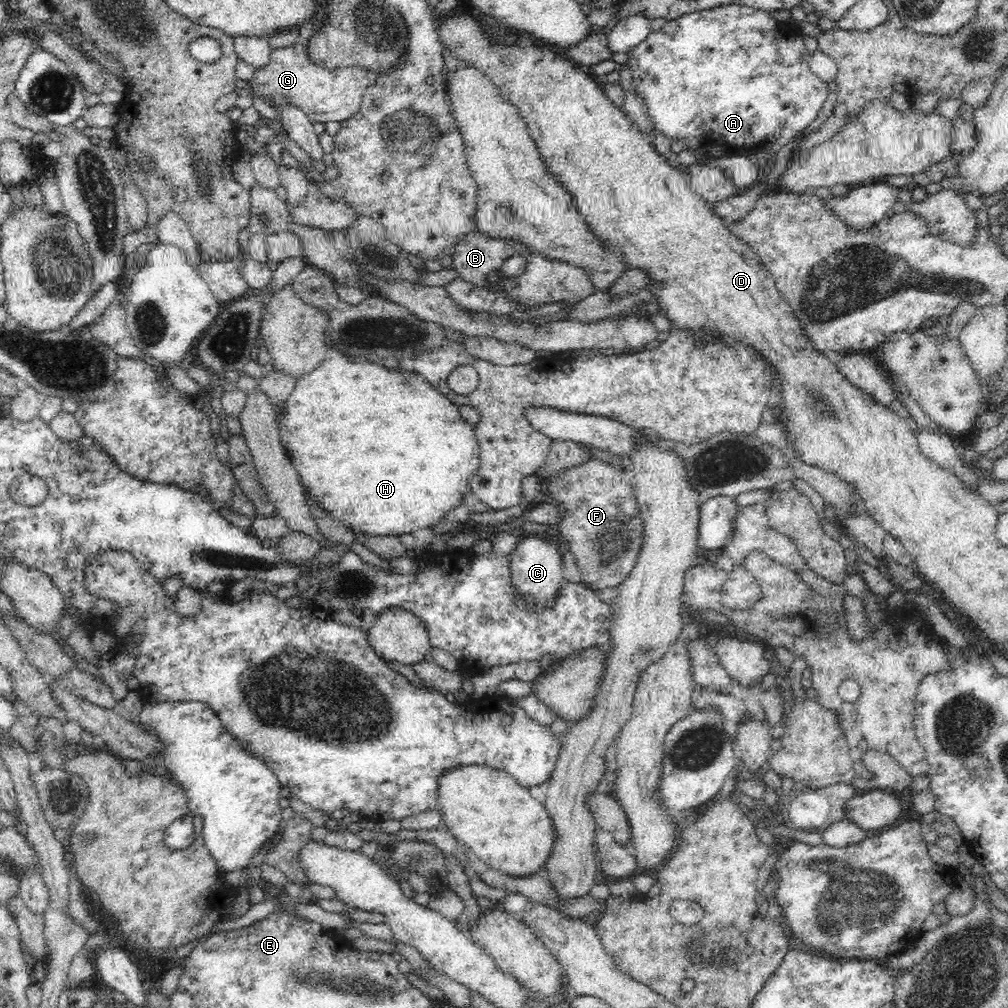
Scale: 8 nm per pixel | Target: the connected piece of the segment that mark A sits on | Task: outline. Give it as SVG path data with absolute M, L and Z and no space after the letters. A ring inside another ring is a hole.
M727 4L724 6L717 6L708 10L698 11L698 12L691 12L678 18L667 20L666 24L658 32L651 32L640 44L637 44L632 48L632 50L628 51L628 60L627 66L631 69L631 73L633 76L633 85L636 86L636 90L640 92L642 95L642 99L646 101L646 111L648 111L648 115L650 115L650 119L652 119L652 123L660 133L664 136L667 136L673 140L680 140L682 141L684 138L684 147L688 150L693 150L696 153L696 158L698 158L698 163L706 163L707 160L711 159L720 159L723 156L762 156L762 158L766 158L768 160L768 166L764 168L764 172L758 176L758 181L762 180L762 177L768 170L770 170L770 166L775 162L775 156L786 146L792 138L796 137L800 132L804 131L806 126L810 126L814 120L816 120L816 116L818 116L818 112L822 107L823 102L827 94L829 93L829 89L827 83L820 80L811 70L809 67L810 64L810 57L811 53L806 50L806 46L804 45L803 36L798 33L798 29L795 26L782 24L776 19L774 19L768 11L755 9L746 5L741 4Z

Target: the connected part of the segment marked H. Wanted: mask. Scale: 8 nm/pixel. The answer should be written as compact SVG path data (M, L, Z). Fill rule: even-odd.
M332 347L332 348L327 348L327 350L326 350L326 358L324 358L324 360L322 360L322 362L320 362L320 364L318 364L318 368L314 368L314 370L313 370L313 371L312 371L312 372L306 372L306 374L304 374L304 376L300 376L300 378L298 378L298 379L296 379L296 384L295 384L295 386L294 386L294 390L292 390L292 392L290 392L290 396L288 396L288 400L286 400L286 406L284 406L284 408L282 408L282 414L283 414L283 416L282 416L282 417L281 417L281 420L280 420L280 421L278 421L278 430L280 430L280 432L279 432L279 435L280 435L280 440L282 440L282 442L284 442L284 446L286 446L286 448L284 448L284 449L286 449L286 452L288 452L288 457L290 457L290 458L292 458L292 464L294 464L294 468L296 468L296 473L298 473L298 474L300 474L300 476L298 476L298 478L299 478L299 479L300 479L300 482L302 482L302 484L303 484L303 485L304 485L304 486L305 486L305 488L306 488L306 490L307 490L307 491L308 491L308 493L310 493L310 495L312 495L312 497L314 497L314 499L316 499L316 501L318 501L318 503L320 503L320 505L322 505L322 507L324 507L324 509L326 509L326 511L330 511L330 513L332 513L332 517L334 517L334 518L336 518L336 519L338 519L338 520L340 520L340 521L342 521L342 523L344 523L344 525L346 525L346 527L348 527L348 529L350 529L350 531L352 531L352 532L354 532L354 534L355 534L355 532L364 532L364 533L368 533L368 534L370 534L370 535L378 535L378 536L380 536L380 535L384 535L384 536L395 536L395 537L399 537L399 536L400 536L400 535L401 535L401 534L406 534L406 533L411 533L411 532L416 532L416 530L420 530L420 528L427 528L427 527L428 527L428 526L432 526L432 524L435 524L435 525L437 525L437 526L439 526L439 524L442 524L442 523L440 523L440 520L442 520L442 518L444 518L444 516L446 516L446 514L450 514L450 512L452 512L452 510L454 510L454 509L455 509L455 508L458 508L458 506L460 506L460 504L462 504L462 503L463 503L463 502L462 502L462 498L464 498L464 494L466 494L466 490L468 490L468 486L469 486L469 482L470 482L470 480L472 480L472 476L474 476L474 472L476 472L476 470L478 470L478 468L479 468L479 465L480 465L480 445L478 445L478 439L476 439L476 435L474 435L474 425L470 425L470 424L469 424L469 423L468 423L468 422L466 422L466 420L465 420L465 419L464 419L464 418L463 418L463 417L462 417L462 414L460 414L460 413L459 413L459 412L460 412L460 409L458 409L458 405L457 405L457 404L454 404L454 402L452 402L452 401L451 401L451 400L450 400L450 399L449 399L449 398L448 398L448 397L446 397L446 395L444 395L444 394L442 394L442 393L441 393L441 392L440 392L440 391L438 391L438 389L437 389L437 388L434 388L434 386L432 386L432 385L431 385L431 384L430 384L430 383L428 383L428 381L426 381L426 378L424 378L424 377L422 377L422 375L419 375L419 374L418 374L418 373L417 373L417 372L416 372L416 371L414 371L414 370L413 370L413 371L404 371L404 369L390 369L390 367L388 367L388 366L387 366L387 365L382 365L382 364L372 364L372 362L375 362L375 361L370 361L370 362L368 362L368 361L365 361L365 362L366 362L366 364L358 364L358 362L364 362L364 361L360 361L360 360L359 360L359 359L352 359L352 358L351 358L351 357L347 357L347 356L345 356L345 355L344 355L344 354L343 354L343 353L342 353L342 352L341 352L341 351L340 351L340 350L338 350L338 349L336 349L336 348L335 348L335 347Z

